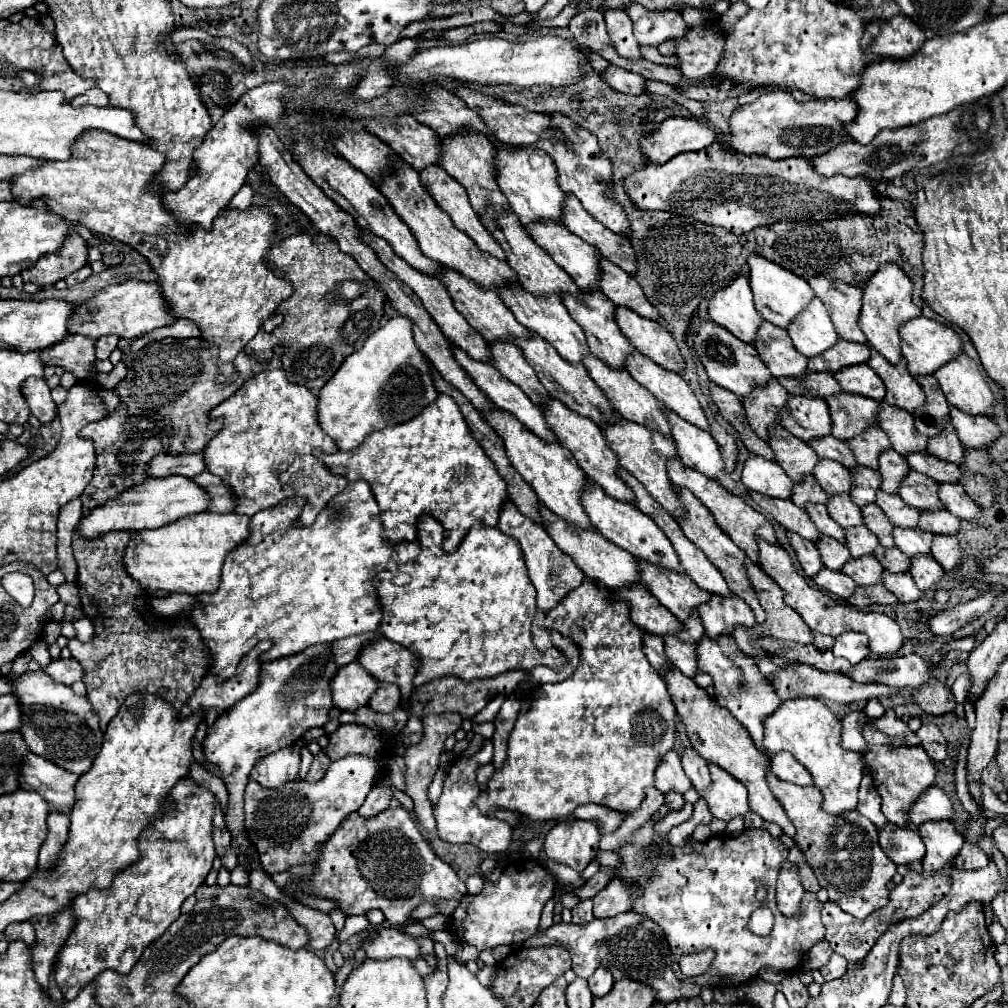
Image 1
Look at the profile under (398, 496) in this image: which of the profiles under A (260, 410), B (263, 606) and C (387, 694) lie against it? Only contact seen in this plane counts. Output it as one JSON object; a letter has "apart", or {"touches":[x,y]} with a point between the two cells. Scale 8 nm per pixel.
{"A":{"touches":[324,464]},"B":{"touches":[379,513]},"C":"apart"}

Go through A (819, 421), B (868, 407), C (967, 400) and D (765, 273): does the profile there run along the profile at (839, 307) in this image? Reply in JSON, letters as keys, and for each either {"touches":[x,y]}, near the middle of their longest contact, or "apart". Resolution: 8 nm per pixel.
{"A":"apart","B":"apart","C":"apart","D":{"touches":[811,288]}}

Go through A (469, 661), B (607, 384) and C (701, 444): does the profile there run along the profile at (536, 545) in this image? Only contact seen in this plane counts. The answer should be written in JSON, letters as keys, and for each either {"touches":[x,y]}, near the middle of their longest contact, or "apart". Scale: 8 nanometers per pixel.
{"A":{"touches":[524,561]},"B":"apart","C":"apart"}

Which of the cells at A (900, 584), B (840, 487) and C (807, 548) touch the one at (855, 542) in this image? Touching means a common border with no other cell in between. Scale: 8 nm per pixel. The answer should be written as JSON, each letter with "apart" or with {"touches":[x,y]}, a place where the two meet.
{"A":"apart","B":"apart","C":"apart"}

